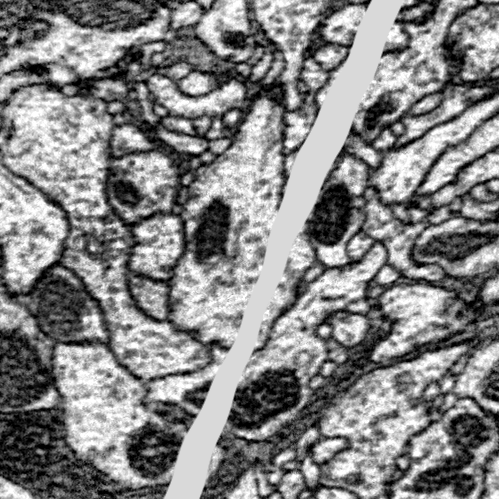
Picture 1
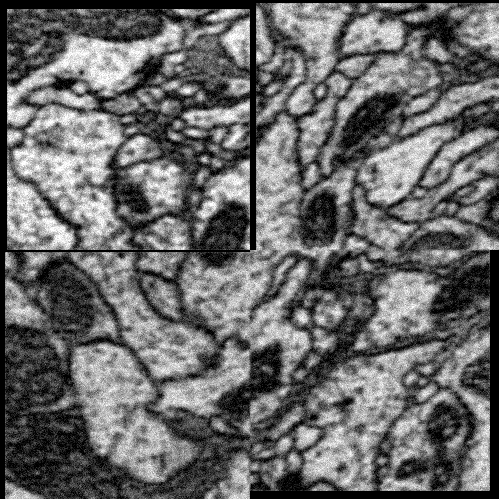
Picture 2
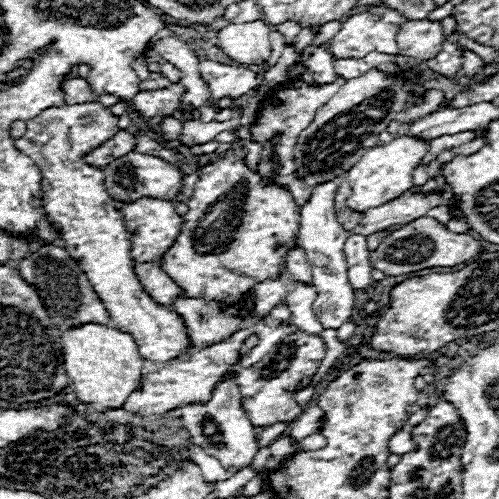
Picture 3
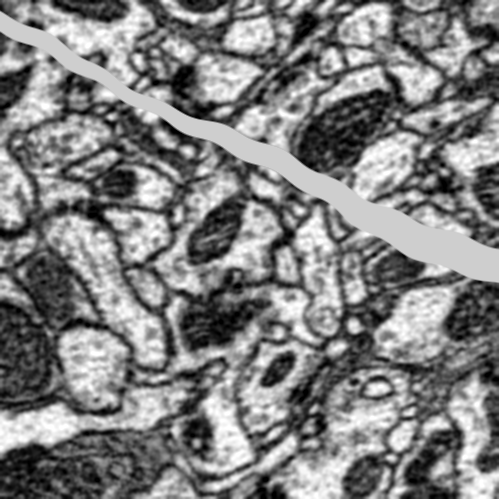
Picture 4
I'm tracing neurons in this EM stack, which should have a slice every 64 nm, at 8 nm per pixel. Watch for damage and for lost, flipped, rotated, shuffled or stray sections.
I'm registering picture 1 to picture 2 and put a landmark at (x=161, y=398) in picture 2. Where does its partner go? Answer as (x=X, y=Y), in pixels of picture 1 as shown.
(x=144, y=391)

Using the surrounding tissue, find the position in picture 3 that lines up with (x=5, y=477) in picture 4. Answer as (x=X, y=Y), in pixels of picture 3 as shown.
(x=8, y=470)

